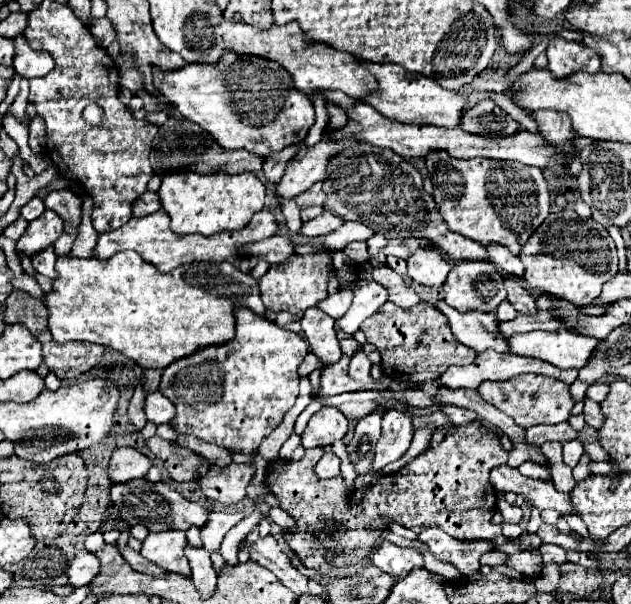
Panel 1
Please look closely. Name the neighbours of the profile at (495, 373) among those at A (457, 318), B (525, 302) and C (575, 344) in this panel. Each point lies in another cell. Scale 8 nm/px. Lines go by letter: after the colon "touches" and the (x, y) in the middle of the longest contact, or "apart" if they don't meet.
A: touches (494, 349)
B: apart
C: touches (542, 360)

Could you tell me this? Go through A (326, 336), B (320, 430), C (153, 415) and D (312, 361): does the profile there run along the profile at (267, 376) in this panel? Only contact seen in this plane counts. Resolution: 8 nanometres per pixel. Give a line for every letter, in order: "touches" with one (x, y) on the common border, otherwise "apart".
A: touches (306, 341)
B: apart
C: touches (170, 401)
D: touches (301, 363)

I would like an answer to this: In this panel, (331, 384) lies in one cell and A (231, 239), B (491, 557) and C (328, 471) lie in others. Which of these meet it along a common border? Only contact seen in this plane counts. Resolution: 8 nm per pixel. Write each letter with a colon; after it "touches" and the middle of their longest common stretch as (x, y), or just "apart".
A: apart
B: apart
C: apart

